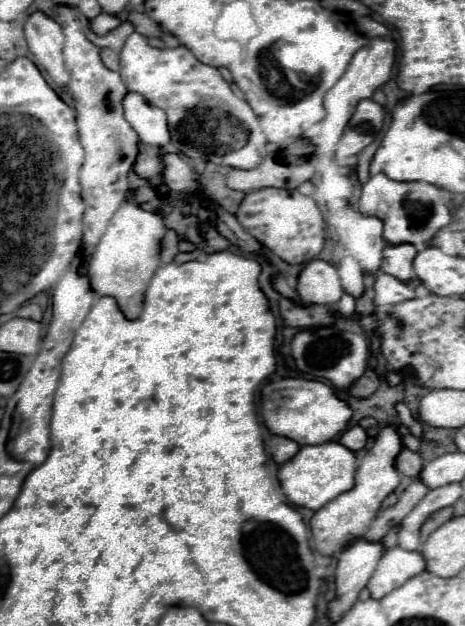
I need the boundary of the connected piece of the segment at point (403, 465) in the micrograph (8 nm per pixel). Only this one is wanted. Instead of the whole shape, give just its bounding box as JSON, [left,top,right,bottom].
[397,449,423,479]

